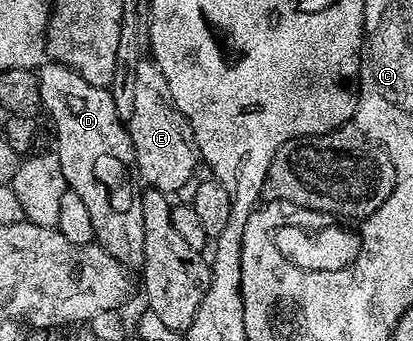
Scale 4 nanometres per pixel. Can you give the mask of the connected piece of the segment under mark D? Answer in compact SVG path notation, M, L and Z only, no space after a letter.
M50 61L38 71L42 106L54 122L54 131L58 134L56 152L60 166L64 171L67 188L75 191L88 208L88 217L92 217L92 229L97 246L105 249L116 261L127 269L141 268L144 261L144 213L142 212L142 193L140 176L134 148L130 145L130 132L127 124L116 113L116 101L112 101L105 87L88 85L80 73L64 65Z

